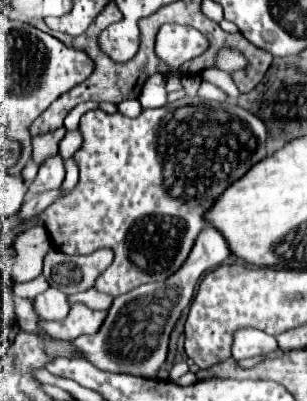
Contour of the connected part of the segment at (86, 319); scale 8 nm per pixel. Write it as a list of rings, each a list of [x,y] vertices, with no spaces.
[[[73,304],[71,312],[61,322],[49,322],[39,320],[39,326],[59,340],[73,340],[81,334],[95,334],[101,328],[101,322],[105,320],[107,312],[97,312],[91,308],[85,308],[85,304]]]

